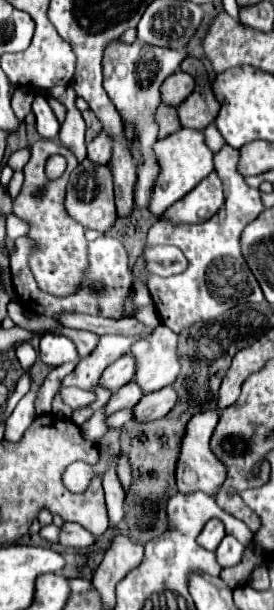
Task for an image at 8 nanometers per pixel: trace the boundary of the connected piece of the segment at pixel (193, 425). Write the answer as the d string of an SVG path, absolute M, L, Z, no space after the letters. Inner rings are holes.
M207 410L207 412L193 414L191 420L187 422L185 434L181 438L181 450L179 450L179 458L177 458L177 468L175 468L177 488L181 492L201 490L201 492L205 492L209 496L215 496L215 492L223 484L225 466L217 460L217 456L213 456L213 452L209 452L209 436L213 434L213 428L217 426L217 420L219 420L219 412L217 410Z

